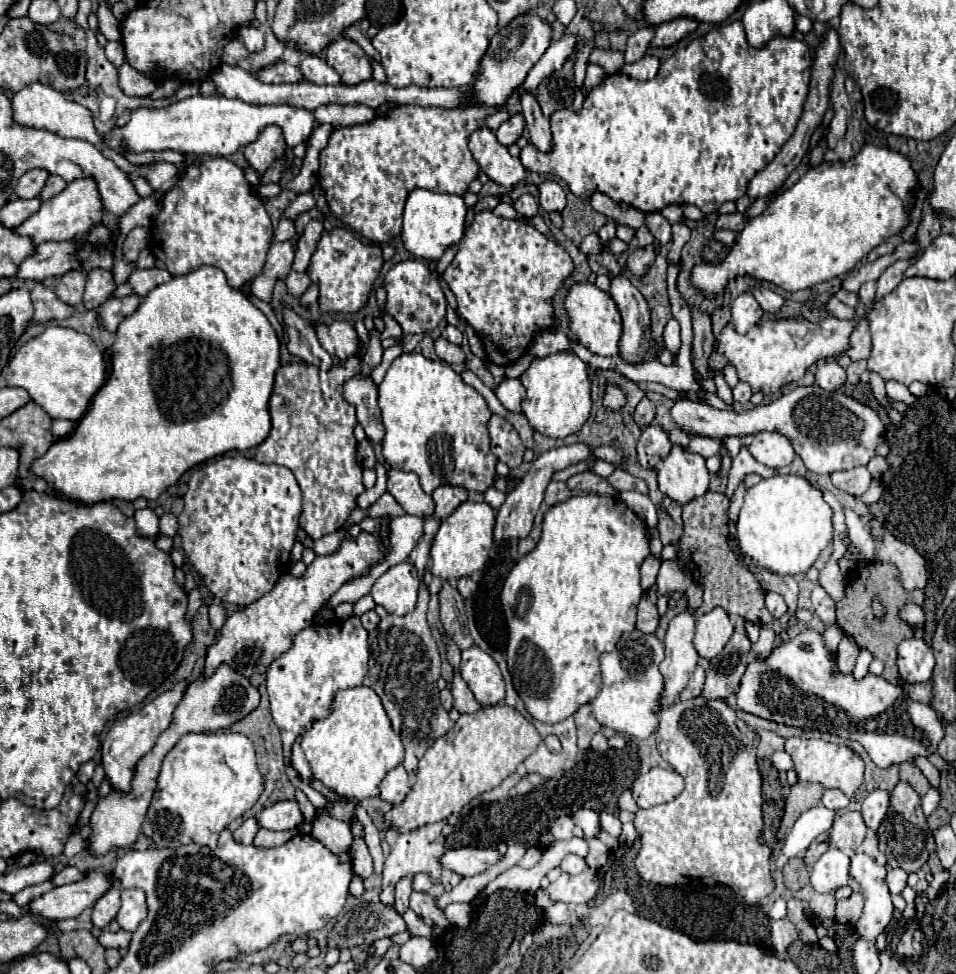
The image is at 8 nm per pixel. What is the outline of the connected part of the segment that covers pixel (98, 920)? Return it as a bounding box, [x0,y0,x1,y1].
[93,887,121,929]

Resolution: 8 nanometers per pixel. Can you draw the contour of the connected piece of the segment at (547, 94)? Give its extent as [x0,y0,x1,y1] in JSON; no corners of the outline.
[535,59,575,117]

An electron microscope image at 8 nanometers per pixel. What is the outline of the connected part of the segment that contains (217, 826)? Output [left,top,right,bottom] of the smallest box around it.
[143,733,263,847]

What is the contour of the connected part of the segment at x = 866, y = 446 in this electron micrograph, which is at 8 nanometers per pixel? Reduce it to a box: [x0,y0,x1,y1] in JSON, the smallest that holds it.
[671,385,885,473]

